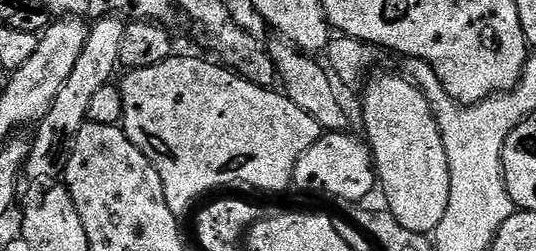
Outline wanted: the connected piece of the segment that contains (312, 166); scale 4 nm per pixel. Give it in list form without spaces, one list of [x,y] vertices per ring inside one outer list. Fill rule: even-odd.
[[[349,131],[326,132],[315,144],[303,147],[294,171],[295,189],[315,192],[316,195],[335,196],[338,200],[362,200],[376,188],[374,157],[361,139]]]

